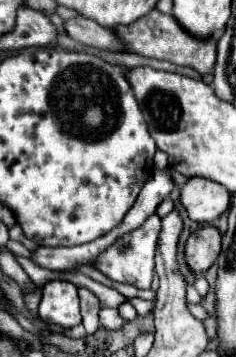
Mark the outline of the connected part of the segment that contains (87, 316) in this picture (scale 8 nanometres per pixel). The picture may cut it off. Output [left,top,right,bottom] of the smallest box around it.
[78,287,100,335]

